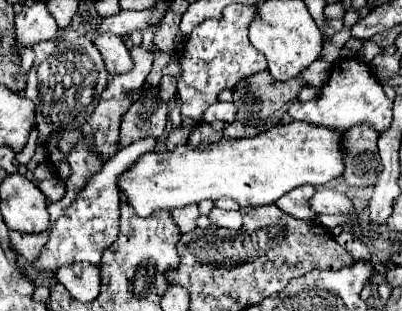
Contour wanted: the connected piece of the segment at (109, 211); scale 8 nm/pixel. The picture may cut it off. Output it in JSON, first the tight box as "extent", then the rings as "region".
{"extent":[50,137,156,267],"region":[[[144,137],[140,141],[130,143],[128,147],[122,147],[110,161],[104,163],[104,167],[86,183],[86,187],[76,195],[72,205],[60,215],[50,229],[50,237],[56,237],[56,249],[58,249],[58,267],[64,267],[68,263],[92,263],[98,265],[102,259],[104,249],[108,249],[120,231],[120,211],[118,211],[118,175],[124,169],[130,169],[134,161],[138,161],[140,155],[150,153],[156,149],[154,137]]]}

